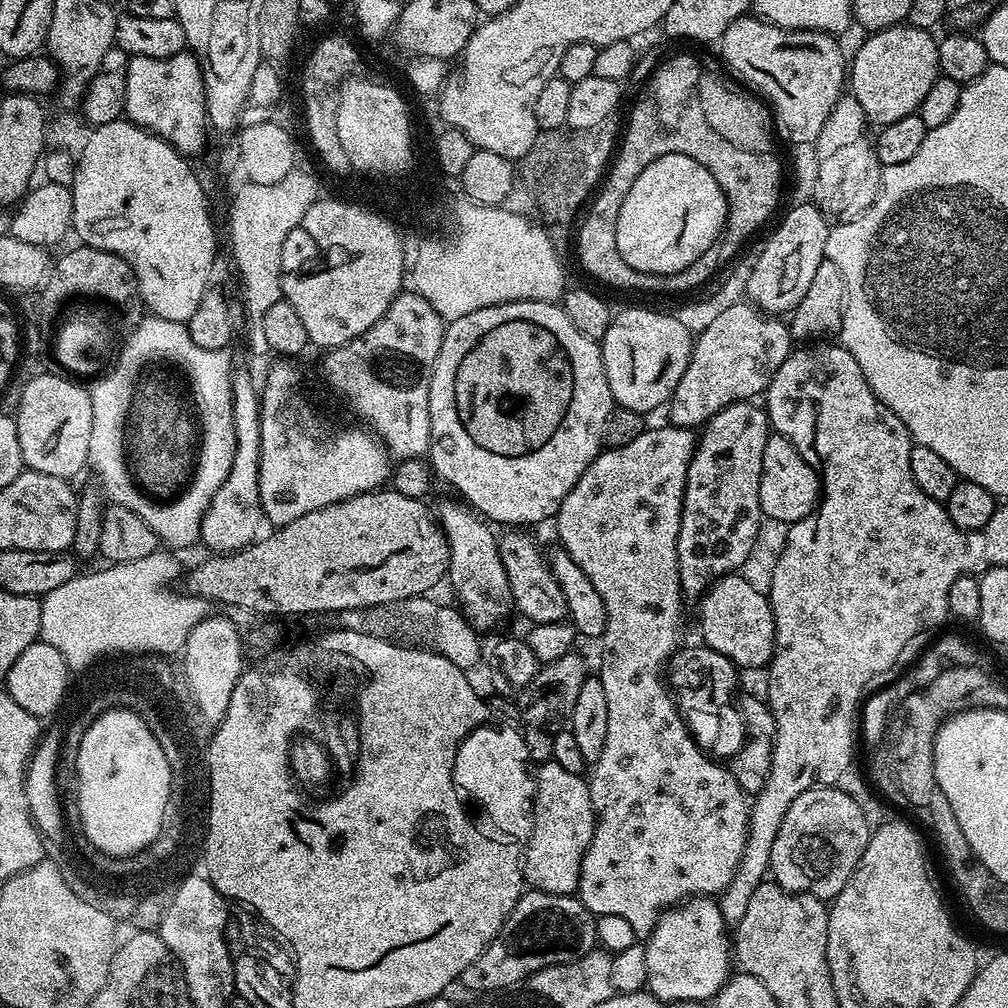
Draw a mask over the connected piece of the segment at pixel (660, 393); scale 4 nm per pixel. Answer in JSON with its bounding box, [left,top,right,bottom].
[600,308,693,414]

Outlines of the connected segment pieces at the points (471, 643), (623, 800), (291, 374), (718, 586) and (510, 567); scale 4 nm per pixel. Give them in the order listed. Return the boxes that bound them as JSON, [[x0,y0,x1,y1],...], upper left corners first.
[[336,595,480,671],[554,427,750,938],[260,358,394,526],[699,573,776,667],[499,530,568,625]]

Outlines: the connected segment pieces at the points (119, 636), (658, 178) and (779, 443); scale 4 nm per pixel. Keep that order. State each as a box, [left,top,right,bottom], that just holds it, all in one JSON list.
[[39,548,210,672],[618,154,728,276],[758,435,820,526]]

